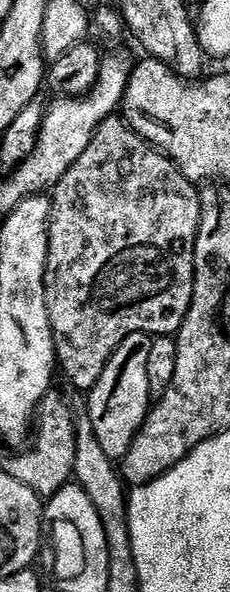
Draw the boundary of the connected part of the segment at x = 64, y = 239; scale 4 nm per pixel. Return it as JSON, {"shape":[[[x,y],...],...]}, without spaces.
{"shape":[[[110,117],[104,120],[102,124],[93,133],[92,143],[85,153],[77,161],[73,161],[72,167],[68,170],[59,183],[53,188],[53,194],[49,199],[49,222],[47,224],[47,232],[49,233],[49,253],[47,254],[47,268],[45,269],[45,297],[47,298],[47,308],[49,309],[49,321],[51,322],[51,330],[55,332],[55,358],[57,360],[58,370],[82,393],[90,392],[91,388],[97,385],[97,381],[101,377],[101,373],[105,369],[105,365],[113,357],[113,353],[121,345],[121,341],[125,341],[125,337],[129,337],[133,333],[141,333],[142,335],[157,336],[169,335],[174,336],[181,329],[181,325],[185,321],[185,313],[189,313],[189,305],[193,301],[193,257],[195,256],[195,242],[197,241],[197,229],[199,228],[199,218],[201,217],[201,205],[199,204],[199,191],[196,184],[190,179],[183,176],[178,167],[163,154],[162,151],[151,146],[143,136],[138,135],[131,130],[131,126],[127,124],[127,120],[122,117]]]}

